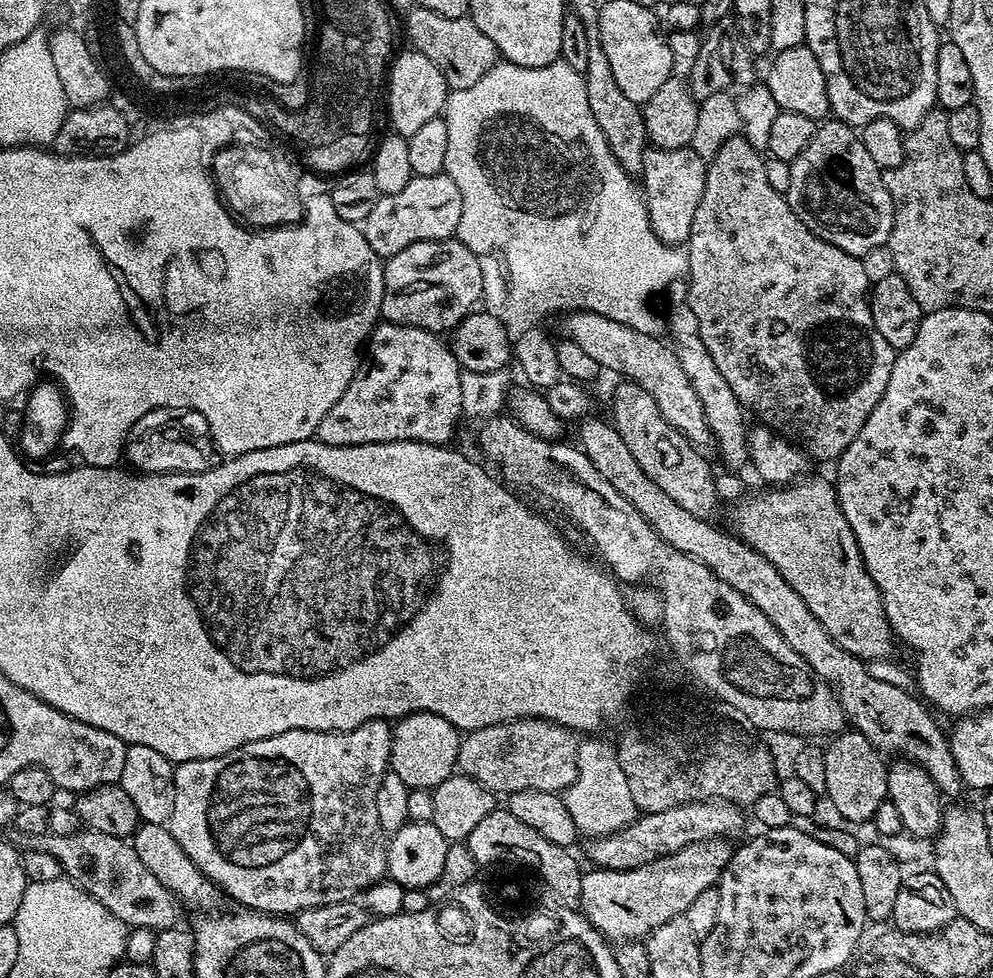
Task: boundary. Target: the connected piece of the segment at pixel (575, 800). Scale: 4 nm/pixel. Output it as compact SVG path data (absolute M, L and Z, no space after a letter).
M584 738L580 740L578 750L578 778L566 789L562 795L566 802L566 810L570 810L570 818L574 818L574 826L577 833L584 834L590 838L597 836L609 836L626 825L632 824L638 818L638 809L634 797L630 794L630 782L626 780L626 774L616 757L615 747L600 738Z

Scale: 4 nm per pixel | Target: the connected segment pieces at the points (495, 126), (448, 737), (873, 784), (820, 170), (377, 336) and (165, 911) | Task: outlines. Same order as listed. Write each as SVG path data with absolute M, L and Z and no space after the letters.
M498 62L489 72L482 74L482 78L474 82L474 86L466 86L466 90L457 92L449 91L442 115L447 131L443 175L454 178L454 186L462 190L462 218L458 222L455 235L478 258L484 279L483 307L490 314L494 314L498 322L502 322L506 336L515 344L521 340L526 330L537 327L541 323L540 319L551 312L597 312L606 318L614 318L614 322L622 322L622 326L630 326L630 330L657 335L661 331L659 328L662 328L662 316L661 313L660 316L656 313L652 299L663 288L671 289L675 280L683 281L687 277L688 254L683 247L662 242L654 234L648 217L648 202L644 198L641 185L622 168L611 153L602 130L594 120L583 75L563 62L537 68Z
M415 712L402 716L395 721L392 729L392 753L388 759L390 771L398 774L398 778L402 778L410 790L436 788L454 775L461 739L459 728L433 712Z
M855 730L833 735L824 748L826 758L826 799L849 825L871 821L878 806L888 799L888 764L880 749Z
M835 118L825 119L814 138L810 138L810 146L790 163L788 204L818 238L858 257L888 242L894 202L890 190L886 190L884 172L872 161L866 146L862 146L857 129Z
M377 323L366 341L366 355L361 359L356 377L346 386L346 394L330 406L326 418L318 426L315 439L330 446L358 446L413 440L423 444L447 445L456 432L456 423L462 420L462 382L460 364L451 347L439 335L418 326Z
M12 830L7 833L6 839L22 852L41 850L46 854L54 854L60 863L61 873L86 890L86 894L102 902L102 906L106 906L114 918L122 918L129 929L167 930L181 923L180 901L173 892L162 886L162 882L158 882L158 878L154 878L154 874L150 874L146 866L142 866L142 858L138 858L128 840L91 830L77 830L61 837L50 831L46 834L22 834Z

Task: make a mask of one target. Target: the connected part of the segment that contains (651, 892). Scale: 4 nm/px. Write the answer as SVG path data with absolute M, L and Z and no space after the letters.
M731 839L699 840L674 854L663 856L660 860L650 862L646 866L638 866L634 870L593 867L592 872L590 870L584 872L579 907L592 926L597 928L604 935L604 939L609 942L647 938L658 926L670 922L670 918L683 916L690 902L694 902L694 898L702 894L702 890L719 885L722 870L730 862L734 851L734 844L728 840Z

